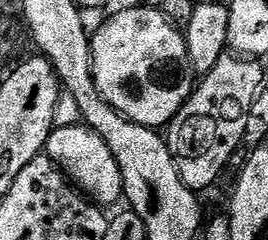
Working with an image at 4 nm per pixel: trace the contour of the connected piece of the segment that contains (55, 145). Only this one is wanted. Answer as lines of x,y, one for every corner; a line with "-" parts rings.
83,124
56,126
45,146
45,153
59,167
63,175
93,203
100,206
123,199
123,175
108,144
95,131

